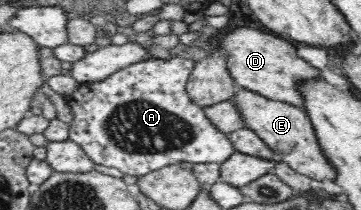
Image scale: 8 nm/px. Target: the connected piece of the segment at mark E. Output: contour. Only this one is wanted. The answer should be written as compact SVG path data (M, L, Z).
M251 90L241 91L231 96L242 120L269 148L277 155L278 160L287 163L299 174L308 176L317 182L329 180L333 182L336 177L334 166L329 170L329 162L325 162L325 154L317 146L317 136L305 112L293 106L292 103L279 102L276 99L268 99Z

